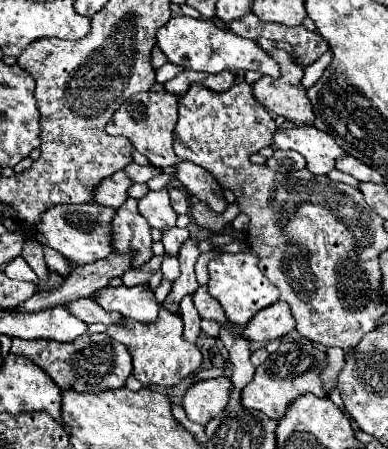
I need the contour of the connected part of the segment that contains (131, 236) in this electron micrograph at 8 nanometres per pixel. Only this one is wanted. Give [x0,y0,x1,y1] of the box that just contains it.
[113,199,151,267]

